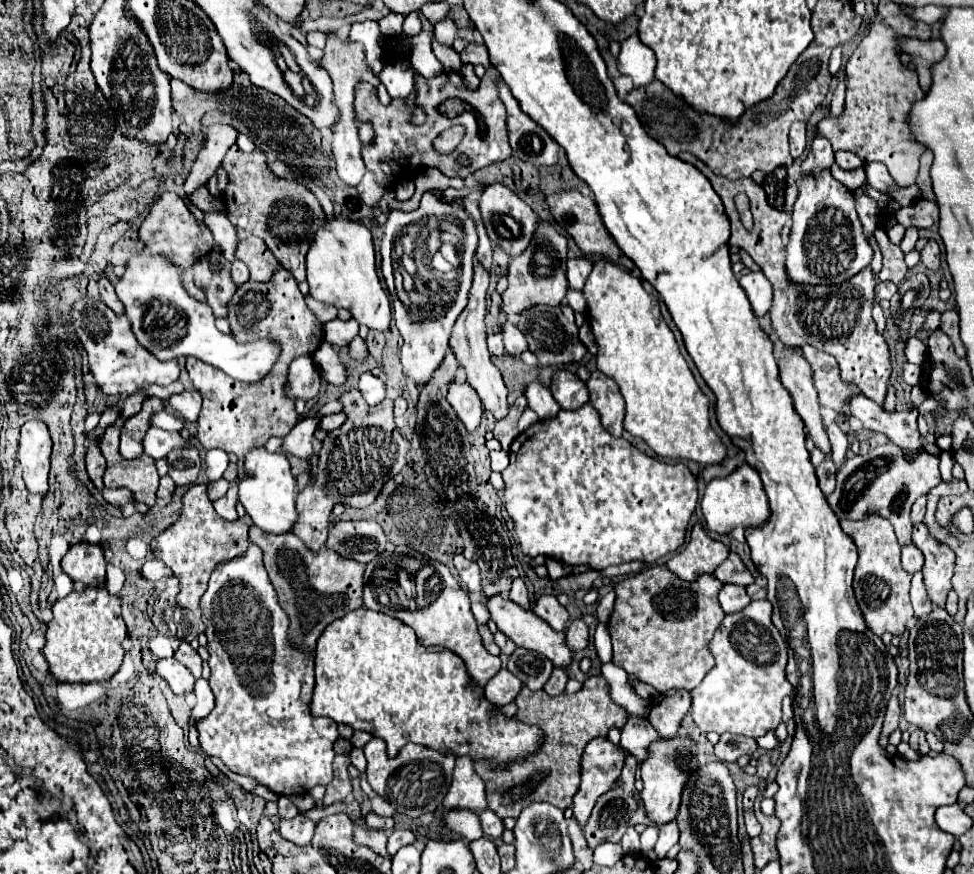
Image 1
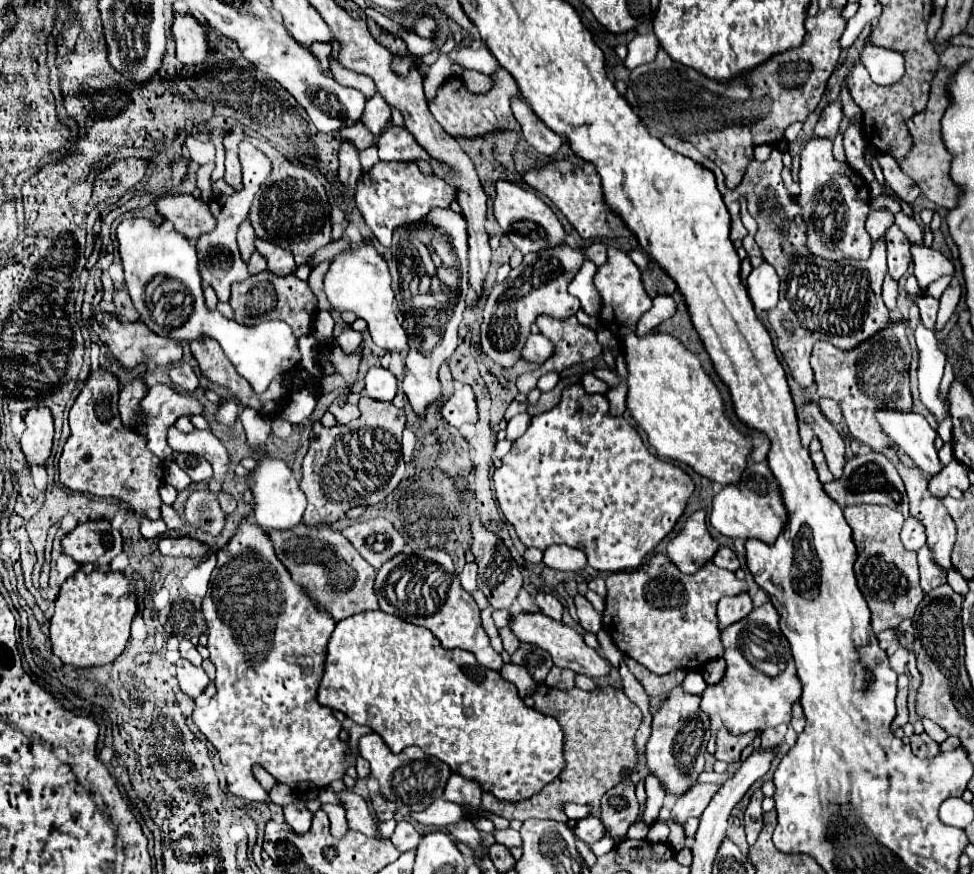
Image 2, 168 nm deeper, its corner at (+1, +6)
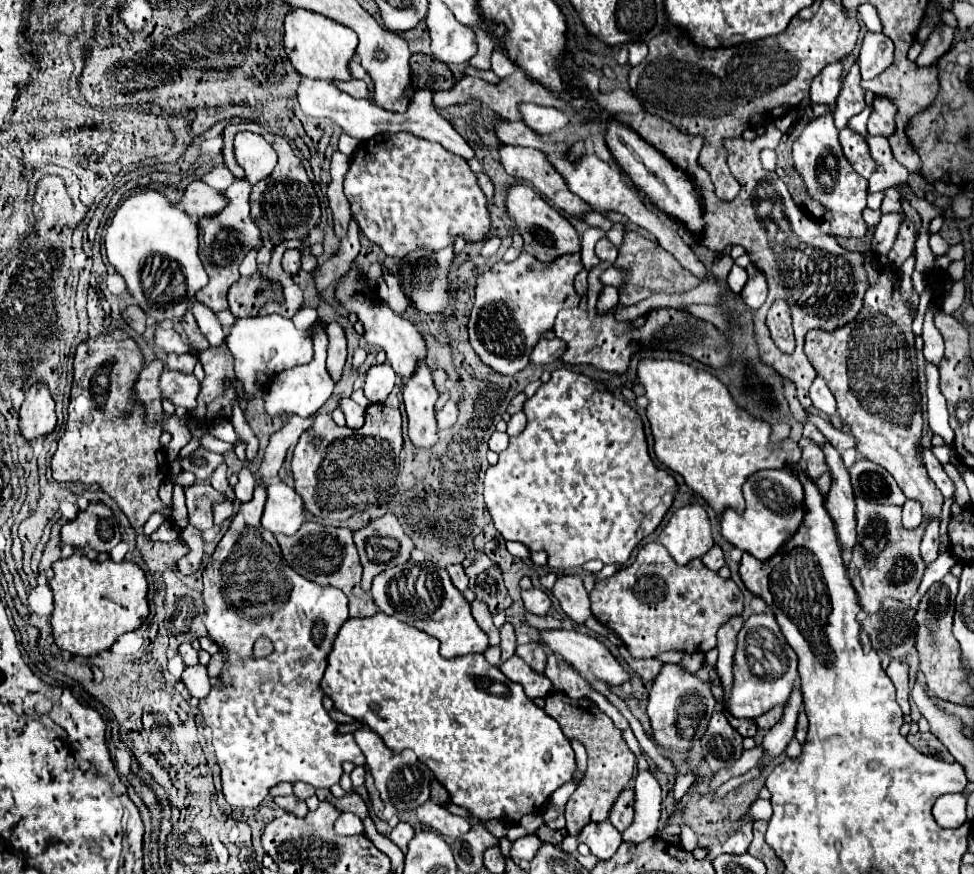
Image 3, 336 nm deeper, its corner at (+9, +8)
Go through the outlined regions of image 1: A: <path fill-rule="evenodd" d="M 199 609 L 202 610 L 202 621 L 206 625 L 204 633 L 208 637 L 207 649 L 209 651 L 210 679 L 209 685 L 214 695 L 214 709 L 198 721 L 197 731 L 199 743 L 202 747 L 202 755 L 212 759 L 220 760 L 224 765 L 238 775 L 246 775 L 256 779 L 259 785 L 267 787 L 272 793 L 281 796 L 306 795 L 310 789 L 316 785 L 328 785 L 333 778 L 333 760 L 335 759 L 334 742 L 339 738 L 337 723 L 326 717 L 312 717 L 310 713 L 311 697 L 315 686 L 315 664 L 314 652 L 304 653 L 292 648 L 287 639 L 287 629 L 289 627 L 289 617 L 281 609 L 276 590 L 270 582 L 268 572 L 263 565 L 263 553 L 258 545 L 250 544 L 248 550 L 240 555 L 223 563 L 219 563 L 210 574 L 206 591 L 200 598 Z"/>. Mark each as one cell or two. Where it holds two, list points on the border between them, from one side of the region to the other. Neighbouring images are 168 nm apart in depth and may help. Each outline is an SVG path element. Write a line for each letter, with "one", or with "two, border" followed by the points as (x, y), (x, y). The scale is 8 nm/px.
A: one

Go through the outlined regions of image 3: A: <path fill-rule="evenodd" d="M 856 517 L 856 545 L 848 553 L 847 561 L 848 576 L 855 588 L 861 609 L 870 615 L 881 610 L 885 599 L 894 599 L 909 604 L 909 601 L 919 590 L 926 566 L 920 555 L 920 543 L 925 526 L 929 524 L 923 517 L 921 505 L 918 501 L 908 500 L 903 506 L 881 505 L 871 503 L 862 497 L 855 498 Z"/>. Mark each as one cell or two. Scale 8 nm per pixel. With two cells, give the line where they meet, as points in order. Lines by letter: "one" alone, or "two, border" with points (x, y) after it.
A: two, border (902, 506), (901, 524), (906, 529), (915, 528), (924, 518)

